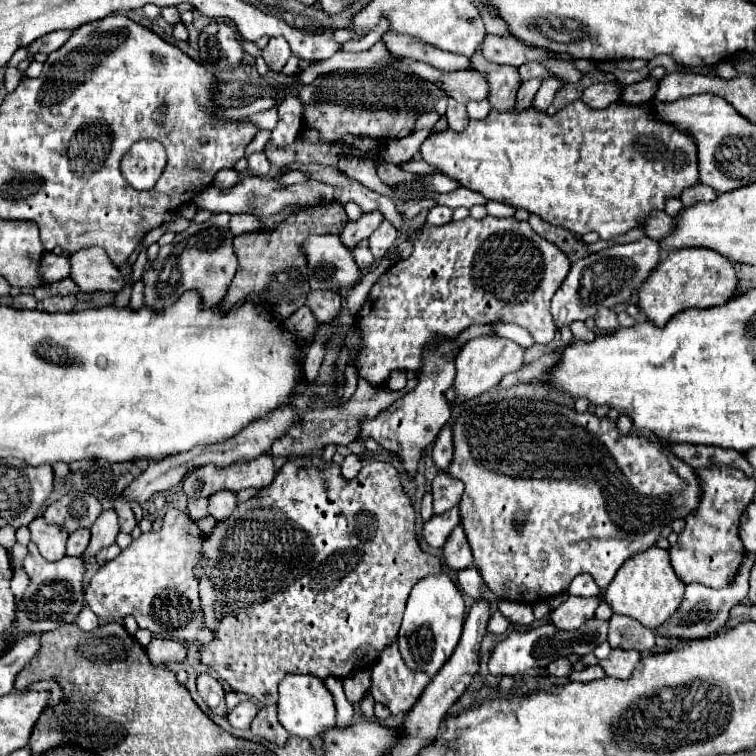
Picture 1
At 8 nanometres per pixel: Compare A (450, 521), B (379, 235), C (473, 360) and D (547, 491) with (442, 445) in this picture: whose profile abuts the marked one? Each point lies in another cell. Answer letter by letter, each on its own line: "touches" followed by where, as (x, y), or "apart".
A: apart
B: apart
C: apart
D: touches (453, 446)

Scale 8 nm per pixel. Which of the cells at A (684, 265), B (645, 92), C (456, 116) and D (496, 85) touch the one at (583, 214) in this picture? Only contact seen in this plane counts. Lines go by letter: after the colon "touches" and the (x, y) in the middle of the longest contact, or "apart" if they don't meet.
A: apart
B: touches (634, 103)
C: touches (458, 131)
D: touches (502, 110)

